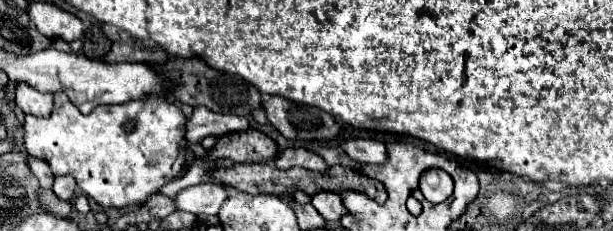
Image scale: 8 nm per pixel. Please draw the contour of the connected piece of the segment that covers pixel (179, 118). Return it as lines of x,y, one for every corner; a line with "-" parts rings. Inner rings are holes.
61,91
55,93
55,105
53,105
53,111
47,119
43,117
35,117
35,115
25,115
25,123
23,123
23,129
25,129
25,135
23,135
23,141
25,141
25,149
29,155
37,157
37,159
45,159
49,165
51,165
51,171
53,175
71,175
75,177
77,185
83,189
85,195
93,197
99,205
107,205
107,207
129,207
129,205
139,205
139,203
145,203
151,195
155,195
155,191
169,183
171,179
175,179
181,169
183,169
183,163
185,163
185,117
181,113
181,109
175,105
175,103
169,103
165,101
161,95
147,95
139,101
127,101
127,103
121,103
121,105
103,105
103,107
97,107
95,111
91,111
89,115
81,115
81,111
67,99
67,95
63,95
-
127,121
133,121
135,123
135,131
133,133
125,133
123,131
123,125

